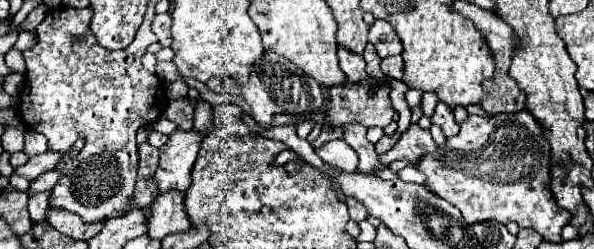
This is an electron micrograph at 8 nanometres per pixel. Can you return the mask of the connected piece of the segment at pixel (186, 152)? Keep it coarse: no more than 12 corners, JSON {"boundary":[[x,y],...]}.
{"boundary":[[173,131],[161,151],[159,193],[185,191],[203,133]]}

